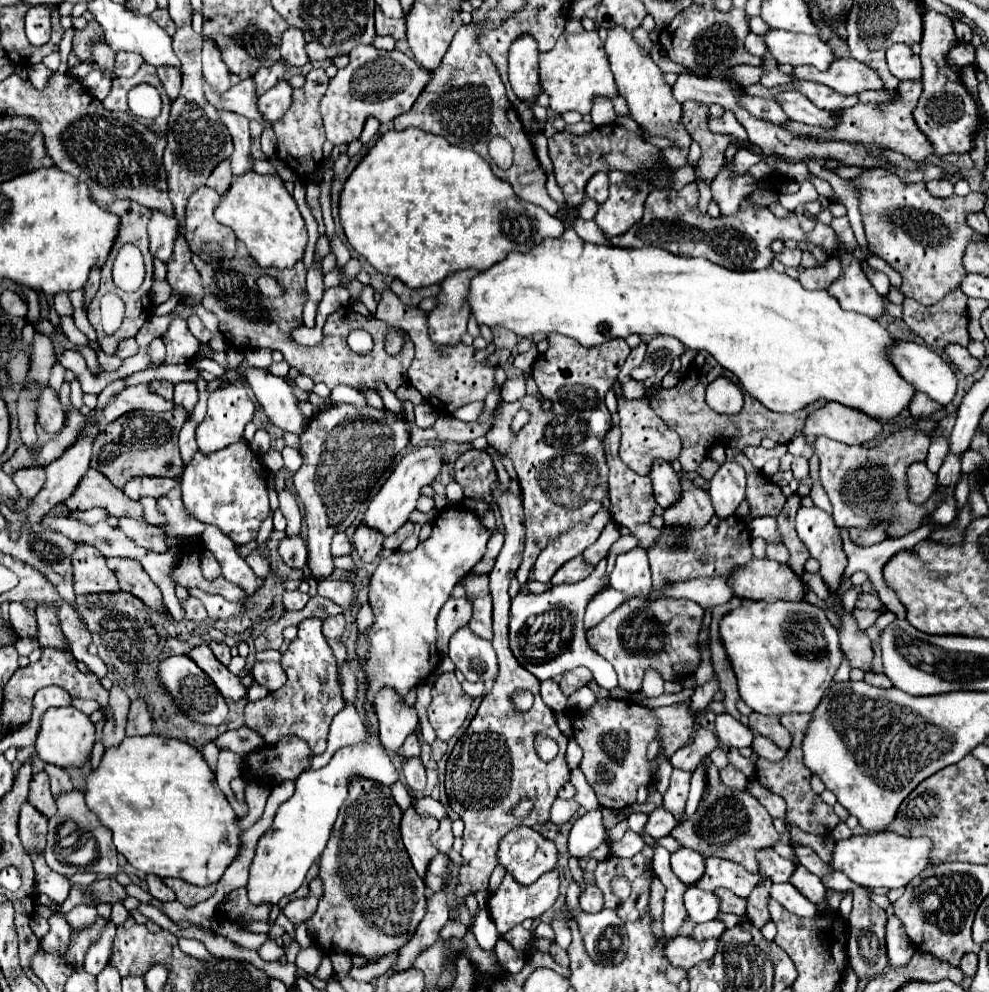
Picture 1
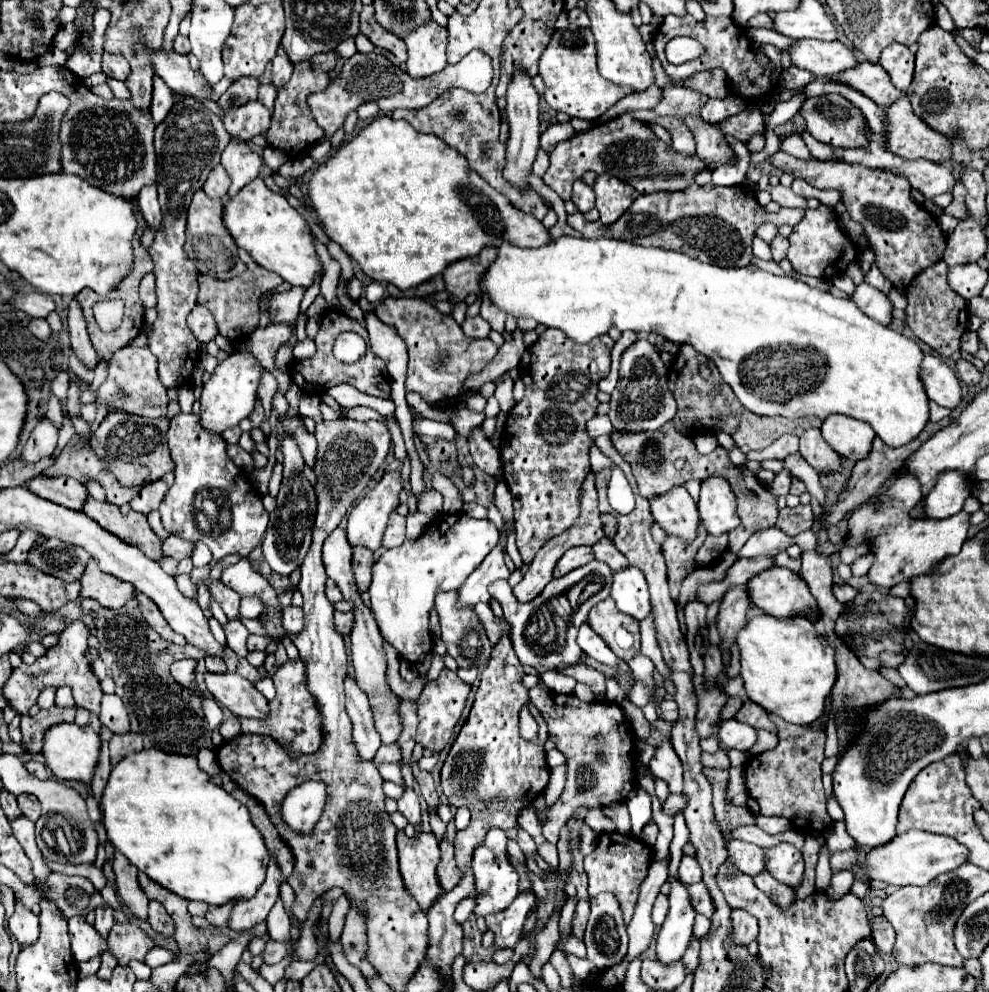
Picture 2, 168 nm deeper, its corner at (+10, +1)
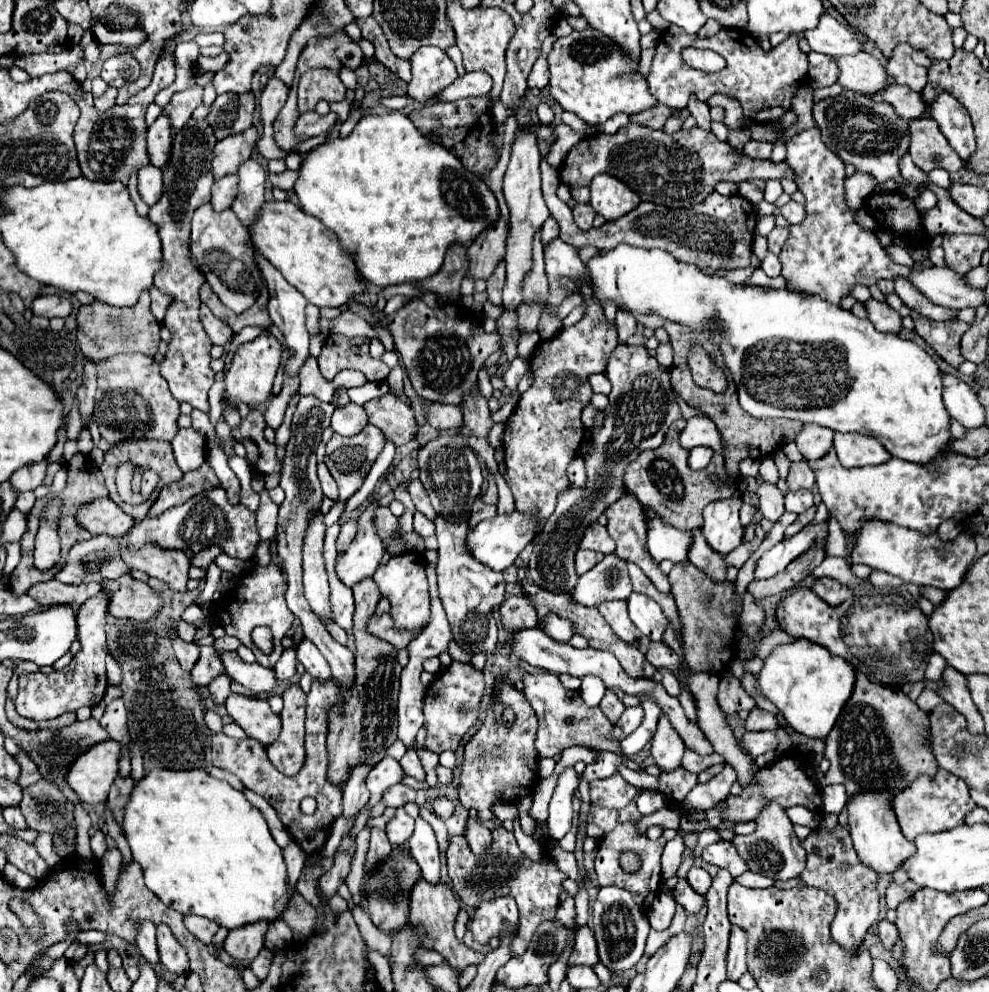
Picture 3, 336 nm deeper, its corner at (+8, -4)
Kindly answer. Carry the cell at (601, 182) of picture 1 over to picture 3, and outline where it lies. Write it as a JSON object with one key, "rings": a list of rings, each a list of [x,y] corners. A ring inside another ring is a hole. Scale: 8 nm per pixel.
{"rings":[[[587,203],[587,205],[577,205],[575,209],[573,209],[573,219],[575,219],[575,223],[577,223],[577,227],[579,229],[583,229],[583,231],[589,231],[591,227],[593,227],[593,219],[595,219],[595,211],[593,211],[593,207]]]}

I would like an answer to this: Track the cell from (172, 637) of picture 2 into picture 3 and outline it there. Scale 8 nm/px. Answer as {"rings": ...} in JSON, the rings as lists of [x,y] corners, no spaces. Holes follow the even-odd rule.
{"rings":[[[175,631],[171,633],[171,637],[173,637],[175,657],[179,659],[181,667],[183,667],[187,673],[191,673],[193,665],[195,665],[195,663],[197,663],[197,659],[199,659],[199,647],[197,647],[195,643],[183,643],[183,641],[177,637],[177,633],[175,633]]]}

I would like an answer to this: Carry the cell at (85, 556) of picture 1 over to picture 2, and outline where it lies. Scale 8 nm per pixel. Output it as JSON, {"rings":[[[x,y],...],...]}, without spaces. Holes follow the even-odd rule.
{"rings":[[[91,560],[81,576],[81,598],[93,598],[105,608],[121,608],[133,598],[133,586],[99,570],[97,562]]]}

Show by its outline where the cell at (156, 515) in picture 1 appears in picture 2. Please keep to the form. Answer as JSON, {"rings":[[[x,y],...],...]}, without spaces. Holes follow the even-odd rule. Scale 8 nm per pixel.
{"rings":[[[195,542],[193,544],[193,554],[191,554],[193,566],[205,566],[211,560],[211,550],[203,544],[203,542]]]}

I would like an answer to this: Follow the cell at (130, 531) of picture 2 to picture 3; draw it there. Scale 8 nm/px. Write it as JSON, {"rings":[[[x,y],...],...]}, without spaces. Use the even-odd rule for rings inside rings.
{"rings":[[[147,545],[139,551],[121,547],[121,555],[129,567],[135,567],[149,577],[155,577],[169,585],[173,591],[185,591],[189,581],[191,559],[183,551],[163,551],[159,547]]]}

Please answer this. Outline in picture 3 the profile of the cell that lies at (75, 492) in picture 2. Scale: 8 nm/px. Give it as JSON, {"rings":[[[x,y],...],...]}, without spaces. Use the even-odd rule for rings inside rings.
{"rings":[[[109,497],[95,499],[79,509],[77,519],[83,527],[87,527],[93,535],[107,533],[111,537],[123,537],[135,525],[135,519],[123,513]]]}

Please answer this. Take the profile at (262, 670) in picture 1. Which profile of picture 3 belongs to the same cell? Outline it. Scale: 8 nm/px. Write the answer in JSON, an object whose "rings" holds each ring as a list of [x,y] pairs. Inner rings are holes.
{"rings":[[[285,649],[281,659],[277,661],[275,665],[275,673],[277,673],[277,679],[279,681],[287,681],[295,675],[297,671],[297,655],[295,655],[295,649]]]}

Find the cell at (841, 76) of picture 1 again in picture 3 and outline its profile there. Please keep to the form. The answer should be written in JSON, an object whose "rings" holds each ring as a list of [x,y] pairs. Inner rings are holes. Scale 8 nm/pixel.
{"rings":[[[891,83],[879,95],[883,95],[883,99],[895,107],[897,115],[907,119],[907,121],[921,119],[921,117],[927,115],[927,107],[925,107],[925,101],[921,99],[921,93],[909,91],[909,87],[905,87],[905,85]]]}

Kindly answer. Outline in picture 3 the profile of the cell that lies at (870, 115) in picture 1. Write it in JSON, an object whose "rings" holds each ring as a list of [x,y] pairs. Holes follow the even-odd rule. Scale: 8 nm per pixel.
{"rings":[[[931,117],[915,119],[909,123],[911,131],[911,147],[909,153],[913,163],[923,171],[933,171],[937,167],[955,173],[965,167],[963,159],[949,147],[949,141],[939,131],[937,123]]]}

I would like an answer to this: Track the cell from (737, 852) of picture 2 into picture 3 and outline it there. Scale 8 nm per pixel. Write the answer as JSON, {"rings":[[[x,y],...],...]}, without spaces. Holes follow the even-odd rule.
{"rings":[[[717,841],[717,843],[707,845],[701,853],[701,859],[705,863],[711,863],[711,865],[719,867],[719,869],[727,869],[733,877],[747,871],[745,861],[739,857],[737,849],[729,841]]]}

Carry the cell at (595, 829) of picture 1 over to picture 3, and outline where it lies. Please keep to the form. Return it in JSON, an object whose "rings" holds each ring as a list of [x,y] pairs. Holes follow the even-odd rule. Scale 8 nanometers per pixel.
{"rings":[[[601,887],[597,901],[593,905],[593,925],[595,925],[595,937],[597,937],[597,947],[599,947],[599,957],[601,963],[609,971],[627,971],[635,967],[635,963],[643,957],[645,941],[651,931],[647,915],[633,903],[633,897],[629,891],[623,887]]]}

